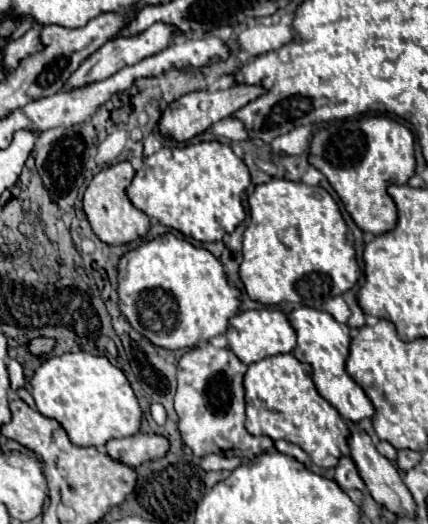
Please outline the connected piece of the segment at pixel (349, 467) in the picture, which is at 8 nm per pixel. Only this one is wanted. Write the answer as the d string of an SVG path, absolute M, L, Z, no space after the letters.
M342 457L336 465L336 475L334 475L334 481L340 485L342 491L350 491L350 489L364 489L364 481L360 479L358 471L356 471L356 465L350 457Z

